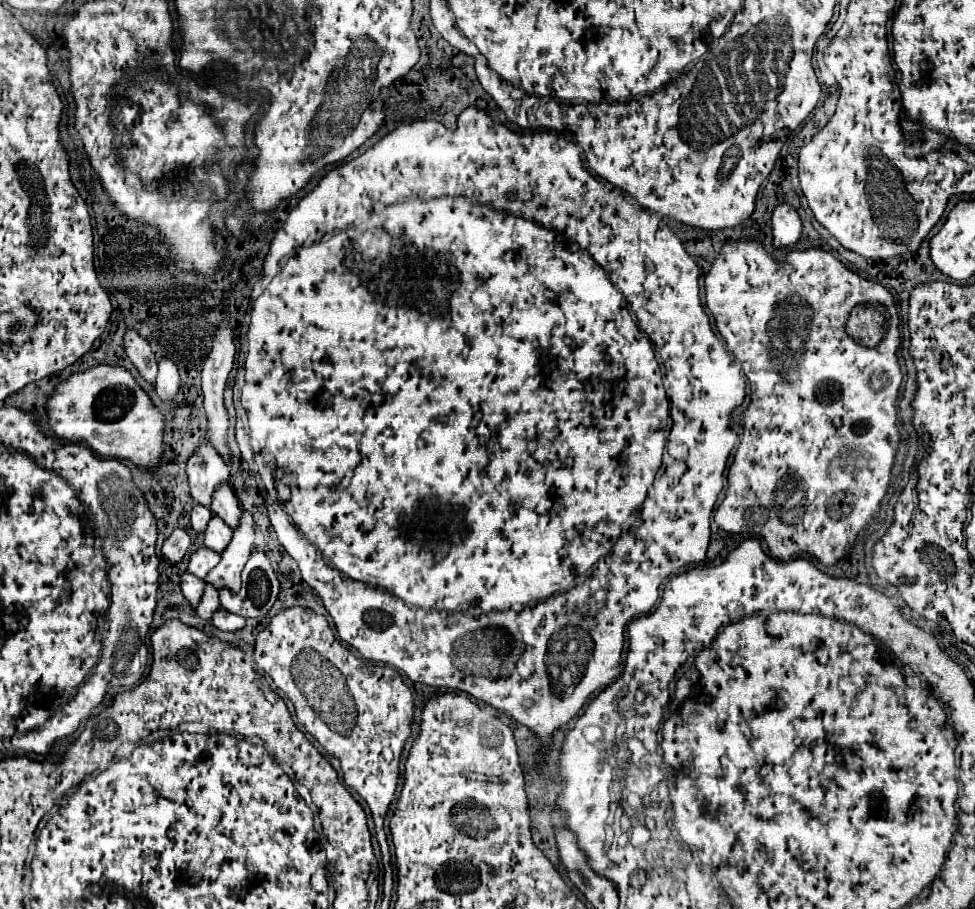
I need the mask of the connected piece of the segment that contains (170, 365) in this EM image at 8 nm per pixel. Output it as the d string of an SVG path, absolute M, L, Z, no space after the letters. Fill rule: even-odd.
M163 356L159 360L155 388L161 398L173 398L179 390L179 370L177 370L177 364L169 356Z

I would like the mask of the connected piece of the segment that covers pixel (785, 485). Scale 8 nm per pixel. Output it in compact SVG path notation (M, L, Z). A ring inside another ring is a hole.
M759 242L729 244L721 250L721 254L715 258L709 274L705 276L705 290L707 290L707 308L715 316L717 330L723 336L723 340L727 342L727 348L733 352L733 356L741 364L741 368L749 380L749 386L751 386L751 404L743 412L743 438L741 438L741 444L729 466L727 492L725 492L725 500L721 502L721 506L715 512L715 522L719 528L723 528L725 532L731 532L731 534L753 532L753 534L763 536L763 540L769 546L771 556L777 560L789 560L789 558L799 556L801 552L809 552L819 562L831 566L849 554L847 550L855 544L855 538L859 536L859 532L865 530L867 522L879 510L879 504L891 484L891 468L893 468L895 452L887 452L887 440L891 440L891 420L897 420L897 394L899 394L899 384L903 380L903 374L897 364L897 354L895 354L899 348L899 318L889 320L887 334L873 348L863 346L861 342L851 338L845 330L845 322L855 306L877 300L877 282L857 276L831 254L827 254L823 250L815 250L815 248L803 250L803 252L791 252L787 256L785 264L779 264L763 250L763 246Z

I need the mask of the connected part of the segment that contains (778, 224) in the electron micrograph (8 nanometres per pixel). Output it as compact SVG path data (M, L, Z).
M779 204L773 212L773 246L789 248L801 240L801 218L789 204Z

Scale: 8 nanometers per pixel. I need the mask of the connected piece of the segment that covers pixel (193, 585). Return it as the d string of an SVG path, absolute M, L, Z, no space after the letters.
M183 572L183 576L181 576L181 590L183 590L183 596L189 600L189 604L193 608L199 604L199 598L203 594L203 586L205 586L205 582L201 578L193 578L193 574Z

